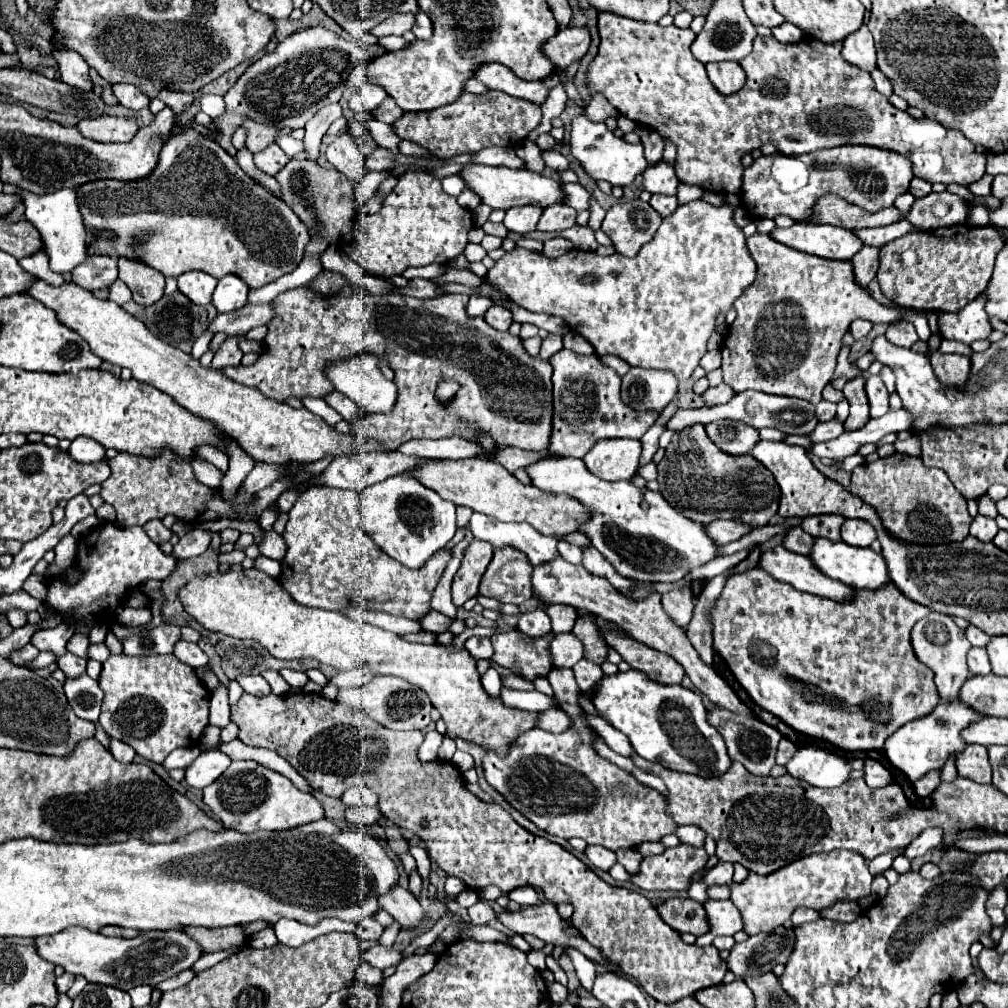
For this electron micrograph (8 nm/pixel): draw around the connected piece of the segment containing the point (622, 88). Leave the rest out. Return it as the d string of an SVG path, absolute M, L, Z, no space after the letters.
M600 13L598 31L600 47L586 73L590 91L604 93L612 107L616 107L624 117L650 125L660 135L668 137L678 149L674 169L682 183L692 183L706 191L714 189L716 193L738 193L742 155L762 147L764 143L772 143L784 155L802 155L848 143L884 147L908 155L914 175L928 183L970 185L986 173L986 155L978 153L974 143L964 139L962 133L942 127L938 121L928 117L914 119L906 111L890 105L890 101L876 91L868 71L862 71L842 59L840 41L828 45L818 39L804 37L800 43L784 45L774 37L758 35L754 39L754 51L740 61L746 73L746 85L734 95L722 95L716 87L712 87L704 65L696 61L690 51L696 37L690 29L678 29L676 25L662 27L658 23L630 21L612 13Z

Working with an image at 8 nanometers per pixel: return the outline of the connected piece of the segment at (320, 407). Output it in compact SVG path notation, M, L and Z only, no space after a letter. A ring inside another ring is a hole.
M304 397L304 399L302 399L302 403L304 403L304 407L306 407L306 409L310 409L312 413L320 415L322 419L326 419L326 423L330 423L330 425L336 425L338 421L342 421L342 415L338 415L338 411L334 411L334 409L332 409L324 399Z

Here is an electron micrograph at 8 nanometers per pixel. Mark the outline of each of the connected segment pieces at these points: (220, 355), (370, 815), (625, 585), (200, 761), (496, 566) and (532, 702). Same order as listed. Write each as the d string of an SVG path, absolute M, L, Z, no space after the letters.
M228 337L222 347L218 349L218 353L214 355L214 361L212 361L212 369L222 369L222 367L236 367L240 365L240 359L242 359L242 351L238 349L238 337Z
M354 807L354 809L346 809L346 819L366 827L366 825L378 823L380 819L384 819L384 815L378 807Z
M586 545L582 547L582 567L586 571L590 571L592 575L598 575L598 577L604 577L608 579L616 589L620 589L622 593L626 593L626 589L630 589L630 579L624 579L616 573L616 569L592 547L592 545Z
M218 749L202 751L196 761L186 769L186 783L190 787L204 789L206 785L214 783L230 767L230 763L230 757Z
M514 547L494 549L494 557L482 577L480 593L500 603L520 605L532 597L532 563Z
M504 687L502 701L508 707L520 707L524 711L546 711L546 709L552 709L550 701L548 701L548 695L542 695L540 691L516 691L516 689Z

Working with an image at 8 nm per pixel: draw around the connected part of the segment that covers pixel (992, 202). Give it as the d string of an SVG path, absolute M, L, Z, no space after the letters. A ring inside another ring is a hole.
M948 191L944 193L928 193L922 199L916 199L910 211L904 215L904 219L916 229L916 231L934 231L940 227L950 227L966 221L968 209L972 205L984 203L988 211L994 211L994 207L1000 205L998 199L992 195L988 197L974 197L972 201L966 201L958 195L952 195Z

